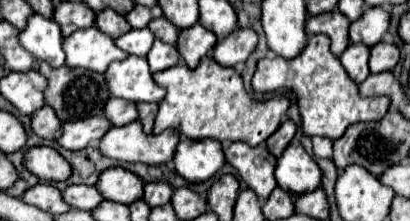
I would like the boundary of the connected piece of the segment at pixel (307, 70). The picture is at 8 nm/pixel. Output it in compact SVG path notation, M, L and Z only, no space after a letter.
M317 34L307 38L303 52L291 60L273 56L261 58L257 62L251 86L257 94L269 94L277 90L285 90L295 96L299 116L301 116L301 130L307 136L323 136L329 140L341 138L347 126L355 122L373 122L385 116L389 108L389 98L361 98L357 84L345 74L339 58L329 50L329 38L325 34Z

